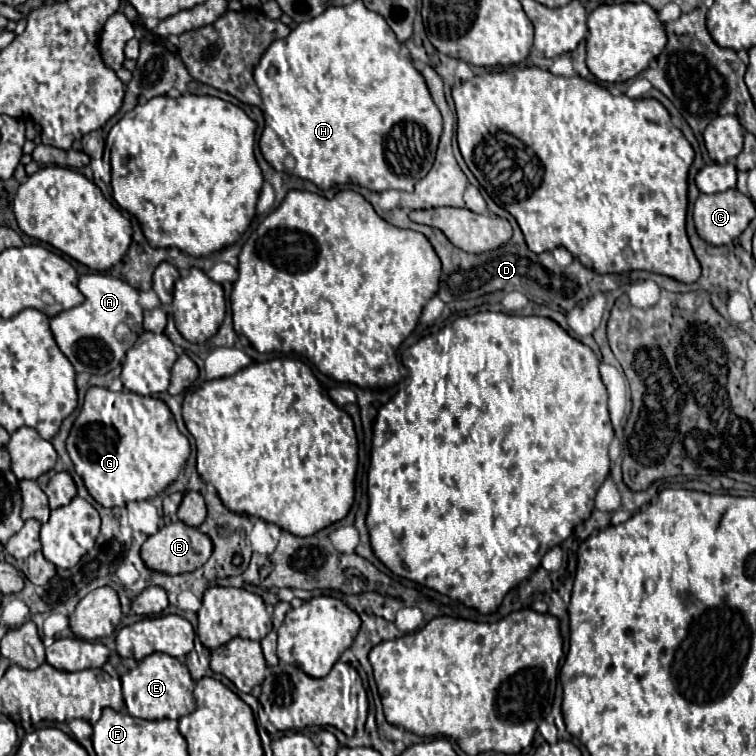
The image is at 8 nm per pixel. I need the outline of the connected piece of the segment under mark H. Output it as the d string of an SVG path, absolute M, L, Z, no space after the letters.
M354 1L354 3L342 5L342 7L330 7L322 15L300 23L296 29L292 29L292 33L286 39L274 41L266 49L266 53L262 55L260 63L254 69L254 79L256 79L256 85L262 95L262 109L264 109L264 119L266 119L266 127L264 127L264 133L258 143L264 159L276 171L284 171L284 173L308 179L314 185L318 185L320 189L330 189L332 185L340 185L340 183L356 183L356 185L362 185L372 191L386 191L386 189L414 191L414 185L422 177L426 177L426 173L430 171L430 167L434 163L438 139L442 133L442 115L430 97L424 77L414 69L412 61L402 57L398 51L400 51L400 43L398 43L394 31L390 31L390 27L382 19L382 15L368 11L362 1Z

